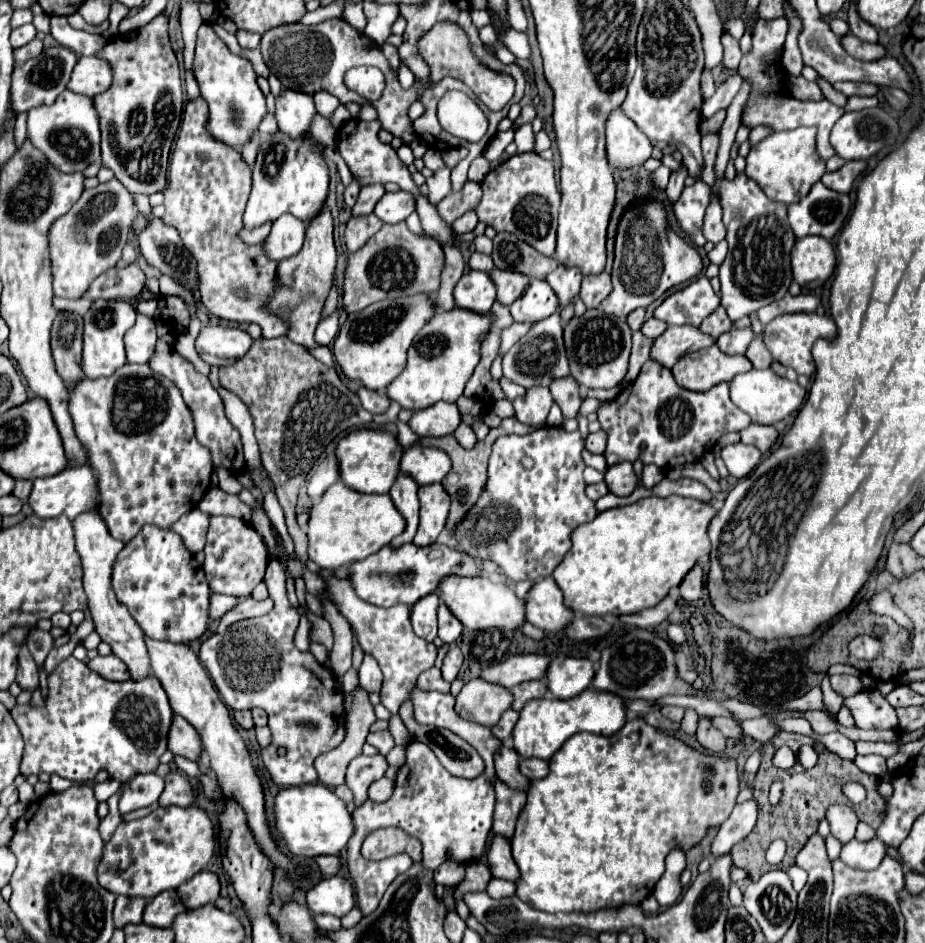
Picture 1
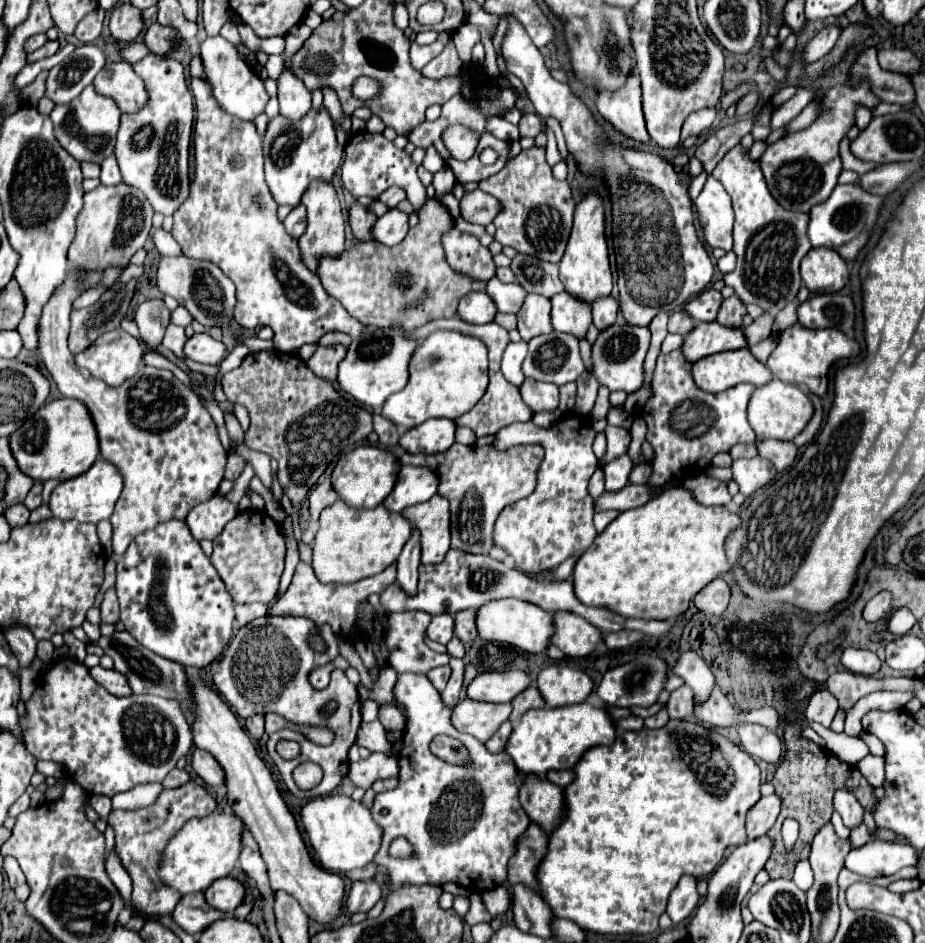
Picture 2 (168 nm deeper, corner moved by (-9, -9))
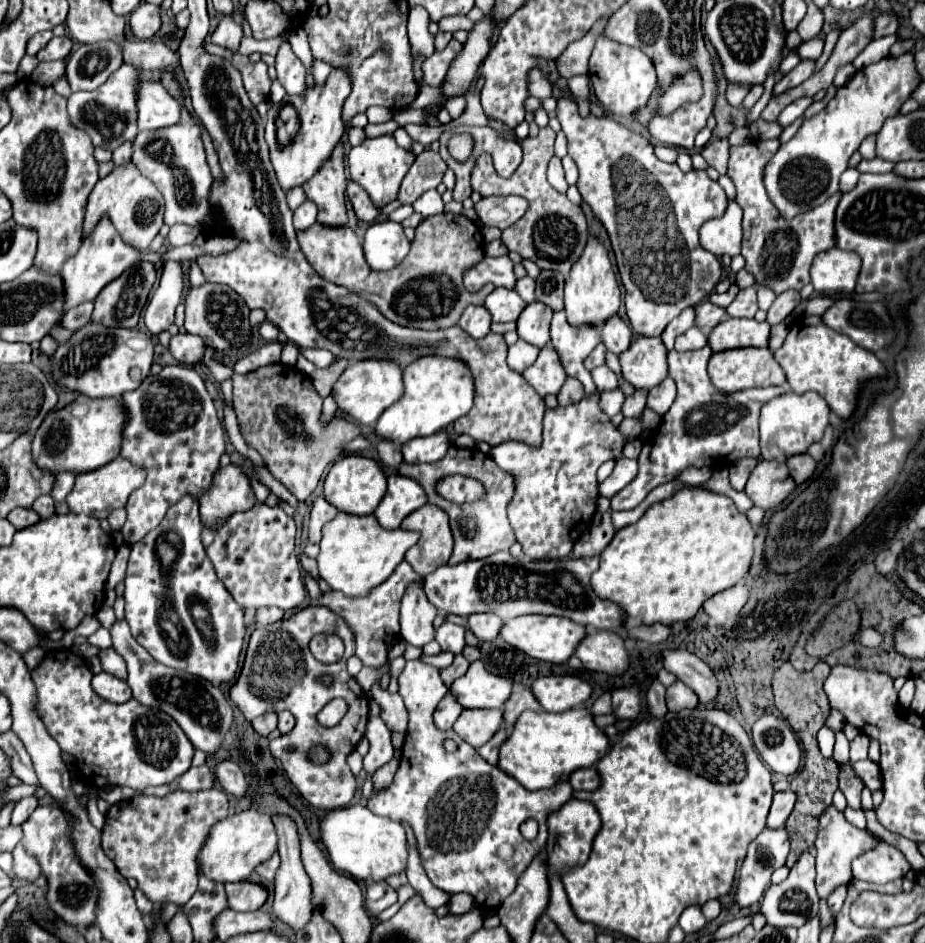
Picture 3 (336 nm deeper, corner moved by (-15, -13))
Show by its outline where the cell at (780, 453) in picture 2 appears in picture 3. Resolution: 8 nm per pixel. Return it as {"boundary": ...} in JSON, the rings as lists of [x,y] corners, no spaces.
{"boundary":[[[807,453],[787,457],[787,467],[789,467],[789,473],[791,473],[791,477],[795,479],[795,483],[807,481],[807,479],[811,477],[811,473],[815,471],[815,465],[817,465],[817,463],[815,463]]]}

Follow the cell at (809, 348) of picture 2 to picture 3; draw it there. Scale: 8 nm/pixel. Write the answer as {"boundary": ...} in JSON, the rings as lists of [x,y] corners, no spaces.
{"boundary":[[[821,317],[797,319],[789,329],[789,335],[787,335],[783,347],[775,351],[775,359],[781,365],[781,369],[785,371],[787,385],[791,391],[819,393],[827,401],[829,409],[843,419],[847,419],[855,409],[859,383],[863,383],[871,377],[885,375],[883,363],[875,357],[875,353],[855,345],[847,335],[827,329],[823,325]]]}

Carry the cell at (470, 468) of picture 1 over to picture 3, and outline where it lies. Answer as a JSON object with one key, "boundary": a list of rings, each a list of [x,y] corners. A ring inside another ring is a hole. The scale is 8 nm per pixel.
{"boundary":[[[453,445],[449,449],[449,453],[435,463],[419,463],[419,465],[401,463],[399,473],[419,481],[423,485],[423,489],[427,489],[429,503],[433,503],[449,513],[451,531],[455,537],[455,547],[453,547],[453,555],[451,555],[449,563],[455,565],[455,563],[467,561],[467,559],[483,559],[497,551],[505,551],[515,543],[515,537],[511,533],[511,525],[507,519],[507,507],[515,495],[515,477],[511,473],[499,469],[489,455],[481,453],[479,449],[461,449],[461,447]],[[449,475],[465,475],[465,477],[477,479],[485,487],[485,497],[481,497],[475,503],[463,503],[463,505],[447,501],[445,497],[441,497],[437,493],[435,487],[443,477],[449,477]]]}

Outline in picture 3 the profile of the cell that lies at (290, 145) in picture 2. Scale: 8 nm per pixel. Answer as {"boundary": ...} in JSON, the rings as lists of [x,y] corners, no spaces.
{"boundary":[[[333,69],[327,83],[317,85],[315,89],[307,89],[307,95],[303,99],[285,97],[285,103],[293,105],[293,109],[297,111],[297,117],[299,117],[299,131],[297,131],[297,135],[293,135],[293,139],[285,147],[281,147],[277,141],[279,105],[273,105],[269,109],[267,123],[265,123],[265,141],[271,151],[271,163],[277,173],[277,181],[285,193],[307,183],[313,175],[319,173],[323,163],[327,163],[331,159],[335,147],[339,145],[339,141],[343,139],[343,133],[345,133],[345,127],[341,123],[341,107],[349,93],[351,93],[351,83],[349,83],[347,73]]]}

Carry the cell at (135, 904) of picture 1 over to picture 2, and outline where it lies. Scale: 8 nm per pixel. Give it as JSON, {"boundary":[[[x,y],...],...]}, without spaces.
{"boundary":[[[189,781],[177,789],[161,791],[157,801],[149,807],[133,809],[133,811],[113,809],[109,813],[107,823],[115,831],[115,853],[121,859],[121,865],[125,867],[129,877],[133,879],[131,899],[133,899],[133,905],[141,913],[149,913],[149,915],[173,913],[173,905],[177,905],[177,901],[183,895],[175,893],[175,889],[169,889],[161,881],[161,877],[157,875],[157,867],[159,867],[159,861],[163,857],[165,845],[173,837],[173,833],[177,833],[181,829],[181,825],[185,825],[189,819],[211,815],[215,809],[217,809],[215,797],[207,789],[203,789],[201,785]]]}

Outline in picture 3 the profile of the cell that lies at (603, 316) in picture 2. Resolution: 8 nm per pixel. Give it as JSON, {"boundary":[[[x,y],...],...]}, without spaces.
{"boundary":[[[613,315],[613,317],[609,317],[601,325],[601,339],[603,339],[607,351],[611,351],[611,353],[617,355],[623,349],[627,349],[627,345],[631,345],[633,335],[631,335],[629,325],[619,315]]]}

